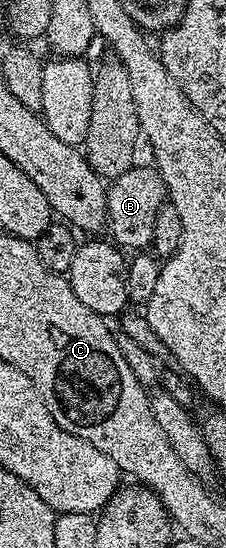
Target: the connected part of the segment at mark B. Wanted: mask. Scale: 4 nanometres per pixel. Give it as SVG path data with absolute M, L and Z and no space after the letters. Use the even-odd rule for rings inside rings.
M135 164L124 171L124 175L113 178L106 191L106 225L110 229L109 236L113 244L126 251L146 251L151 248L150 240L156 215L168 201L162 176L157 169L146 165Z

